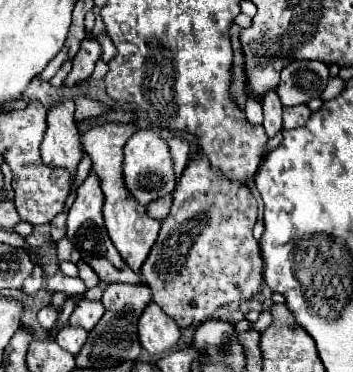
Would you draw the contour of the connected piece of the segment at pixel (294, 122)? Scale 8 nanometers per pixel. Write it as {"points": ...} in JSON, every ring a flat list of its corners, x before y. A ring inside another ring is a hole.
{"points":[[307,105,285,107,285,109,283,109,283,127,285,127,285,129,303,127,309,117,311,117,311,109,309,109]]}

